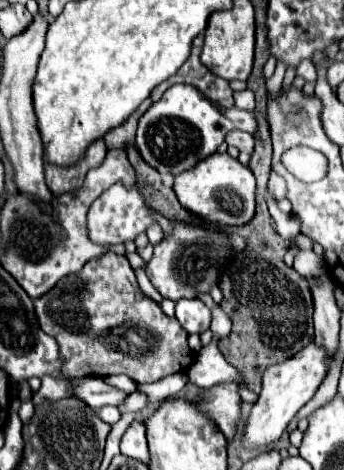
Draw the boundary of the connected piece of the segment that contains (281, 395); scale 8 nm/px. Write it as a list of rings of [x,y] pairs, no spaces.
[[[315,342],[307,344],[301,352],[297,352],[293,358],[269,366],[263,374],[263,390],[259,400],[255,402],[251,416],[245,424],[245,446],[247,448],[263,448],[275,440],[281,438],[281,434],[287,430],[287,424],[293,420],[297,410],[305,406],[313,394],[317,392],[319,384],[327,376],[327,350]]]

